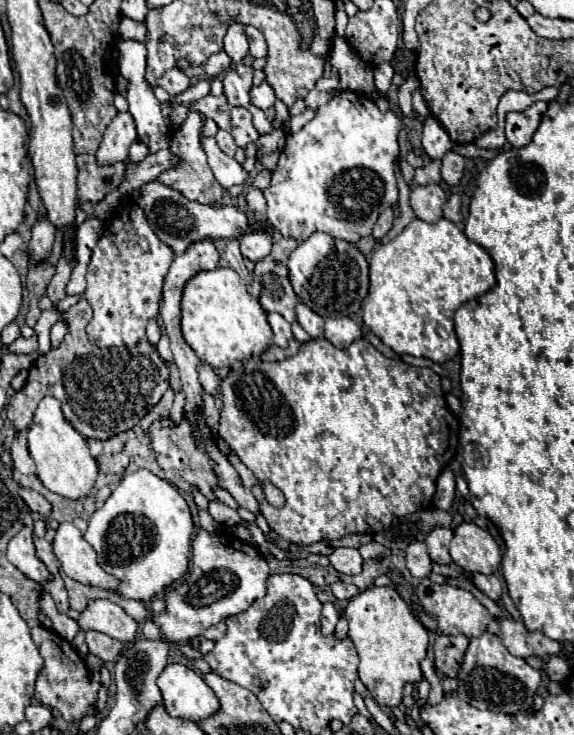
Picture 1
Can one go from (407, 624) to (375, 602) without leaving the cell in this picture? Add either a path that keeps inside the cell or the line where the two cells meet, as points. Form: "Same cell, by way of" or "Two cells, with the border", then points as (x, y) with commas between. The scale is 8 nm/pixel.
Same cell, by way of (392, 614)

